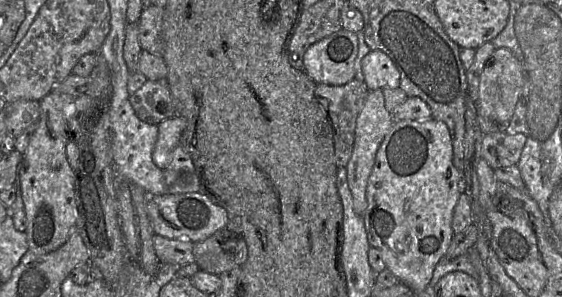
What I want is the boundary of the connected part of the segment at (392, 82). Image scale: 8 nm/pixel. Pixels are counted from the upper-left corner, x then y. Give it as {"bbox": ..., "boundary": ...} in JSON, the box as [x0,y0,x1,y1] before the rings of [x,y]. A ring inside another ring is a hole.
{"bbox":[361,51,400,91],"boundary":[[[370,51],[362,59],[361,67],[369,91],[399,88],[400,73],[385,53]]]}

